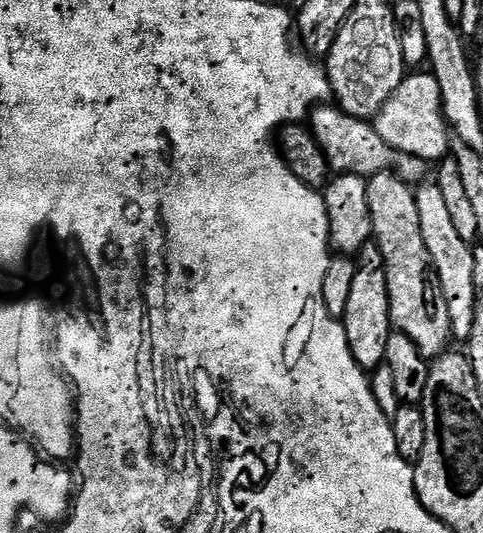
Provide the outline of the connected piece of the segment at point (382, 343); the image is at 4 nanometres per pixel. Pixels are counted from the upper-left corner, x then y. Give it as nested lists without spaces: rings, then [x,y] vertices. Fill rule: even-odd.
[[[369,243],[358,251],[353,287],[349,291],[349,303],[345,306],[341,320],[353,355],[360,367],[365,371],[374,371],[384,364],[385,347],[389,347],[389,335],[393,332],[393,326],[385,259],[379,246],[374,243]]]

